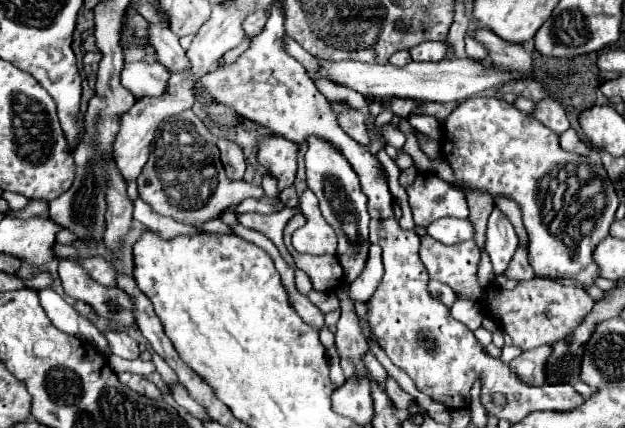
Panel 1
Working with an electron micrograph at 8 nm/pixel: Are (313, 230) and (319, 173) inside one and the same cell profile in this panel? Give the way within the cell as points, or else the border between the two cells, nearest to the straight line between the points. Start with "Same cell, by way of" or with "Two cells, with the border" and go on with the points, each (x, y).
Two cells, with the border (308, 187), (318, 198), (323, 218), (333, 227), (335, 234), (337, 234), (339, 244), (336, 255)

